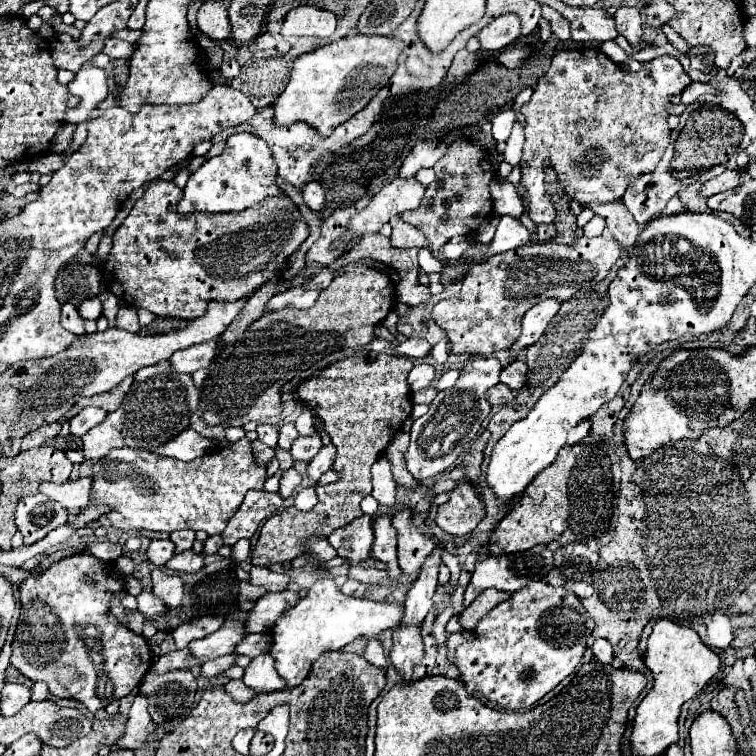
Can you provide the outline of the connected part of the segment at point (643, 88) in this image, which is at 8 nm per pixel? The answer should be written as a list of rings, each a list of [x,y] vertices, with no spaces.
[[[585,48],[585,50],[563,50],[559,52],[553,62],[551,62],[551,68],[549,72],[541,78],[541,82],[537,84],[535,92],[533,92],[533,98],[521,108],[523,116],[525,116],[525,144],[523,144],[523,158],[519,162],[519,168],[521,168],[521,182],[519,182],[519,188],[525,190],[525,200],[529,200],[529,218],[533,222],[553,222],[555,220],[555,208],[547,196],[547,190],[545,190],[545,166],[551,166],[555,170],[555,176],[563,188],[563,192],[577,200],[581,206],[589,206],[589,204],[605,204],[605,202],[613,202],[613,200],[619,200],[625,192],[625,188],[629,186],[629,182],[633,178],[637,178],[639,174],[645,174],[645,172],[653,172],[653,168],[657,166],[657,162],[661,160],[667,144],[669,144],[669,126],[667,126],[667,104],[669,104],[669,96],[671,94],[681,94],[685,86],[689,86],[691,78],[685,74],[683,66],[679,64],[677,58],[673,56],[659,56],[659,58],[653,58],[649,62],[643,62],[641,68],[637,72],[621,72],[619,66],[609,60],[601,50],[591,50],[591,48]]]

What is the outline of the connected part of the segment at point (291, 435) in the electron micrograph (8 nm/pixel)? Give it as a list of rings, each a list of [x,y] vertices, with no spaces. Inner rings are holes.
[[[287,422],[287,424],[283,424],[283,426],[279,428],[279,442],[277,442],[277,446],[279,446],[281,450],[289,450],[289,448],[291,448],[291,442],[293,442],[297,436],[299,436],[299,434],[297,434],[293,422]]]

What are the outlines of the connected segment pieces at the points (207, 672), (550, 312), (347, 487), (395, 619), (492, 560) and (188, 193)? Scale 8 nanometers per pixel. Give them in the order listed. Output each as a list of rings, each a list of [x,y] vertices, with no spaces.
[[[229,654],[229,656],[221,656],[217,660],[211,660],[211,662],[205,662],[203,668],[201,668],[201,678],[213,678],[217,676],[219,672],[225,672],[229,666],[233,666],[235,662],[235,654]]]
[[[545,298],[545,302],[539,302],[525,314],[525,318],[521,322],[523,332],[521,332],[519,340],[511,346],[511,358],[517,358],[525,346],[535,344],[539,340],[539,336],[545,332],[547,324],[549,324],[549,320],[559,312],[559,306],[561,306],[561,302],[557,302],[555,298]]]
[[[377,354],[375,360],[357,356],[343,358],[323,368],[319,376],[305,380],[293,392],[297,400],[313,408],[313,412],[323,420],[323,428],[337,448],[333,470],[337,472],[339,480],[335,484],[317,488],[319,502],[313,510],[299,512],[297,508],[287,508],[279,514],[273,514],[263,524],[257,544],[251,550],[253,564],[271,566],[275,562],[291,562],[303,554],[309,538],[325,538],[335,528],[341,528],[363,514],[359,504],[371,494],[371,466],[383,456],[391,438],[413,410],[411,390],[407,384],[407,374],[411,368],[411,358],[393,354]]]
[[[325,576],[309,588],[305,598],[287,608],[271,628],[271,656],[275,658],[275,670],[287,682],[285,690],[299,686],[313,660],[327,650],[341,650],[359,636],[377,636],[381,630],[397,628],[403,618],[403,608],[385,602],[371,602],[367,598],[345,596],[331,576]]]
[[[533,546],[521,554],[479,554],[475,562],[475,570],[471,576],[471,582],[467,584],[463,606],[469,606],[485,588],[497,588],[503,592],[515,592],[523,588],[527,582],[541,580],[545,574],[553,568],[553,552],[547,546]]]
[[[249,132],[231,134],[223,154],[205,160],[205,164],[189,176],[183,188],[185,194],[177,204],[177,212],[241,212],[269,194],[283,194],[283,190],[275,184],[275,176],[277,166],[263,138]]]

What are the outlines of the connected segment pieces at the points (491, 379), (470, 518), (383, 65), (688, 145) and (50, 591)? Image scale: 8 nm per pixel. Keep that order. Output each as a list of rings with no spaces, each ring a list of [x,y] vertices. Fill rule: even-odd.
[[[471,358],[471,362],[467,362],[467,366],[461,370],[457,384],[449,390],[439,392],[429,404],[429,412],[413,420],[411,444],[405,452],[407,470],[413,474],[413,478],[433,478],[445,472],[479,436],[481,424],[491,410],[485,392],[489,386],[499,384],[499,372],[501,364],[497,358]]]
[[[457,480],[449,492],[449,500],[437,508],[437,526],[453,536],[469,534],[477,522],[485,516],[483,504],[477,498],[471,482]]]
[[[353,34],[299,56],[293,64],[285,92],[273,102],[275,124],[289,126],[303,120],[317,128],[321,136],[331,136],[339,124],[347,122],[365,108],[369,100],[389,82],[397,70],[397,56],[401,50],[403,42],[399,38]]]
[[[703,104],[689,114],[687,124],[675,140],[671,170],[705,170],[715,164],[725,164],[727,156],[741,150],[741,138],[745,138],[745,126],[741,126],[741,118],[735,118],[731,110],[721,106]]]
[[[75,554],[75,556],[69,556],[69,558],[63,558],[63,560],[59,560],[57,564],[49,566],[43,574],[25,580],[25,582],[21,584],[21,604],[23,604],[23,610],[21,610],[21,618],[19,618],[19,624],[17,624],[15,640],[13,640],[13,644],[11,644],[11,646],[13,646],[11,664],[13,664],[23,676],[27,676],[27,678],[31,678],[31,680],[41,680],[41,682],[45,682],[45,684],[49,686],[49,692],[51,692],[53,696],[57,696],[57,698],[73,698],[73,700],[83,702],[89,712],[103,710],[103,708],[107,708],[111,702],[121,700],[123,696],[127,696],[133,688],[137,688],[137,686],[143,682],[145,674],[149,672],[149,668],[151,668],[151,664],[153,664],[153,656],[151,656],[149,644],[147,644],[147,640],[145,640],[143,636],[131,632],[127,626],[119,624],[115,616],[109,614],[109,600],[111,600],[113,594],[117,594],[117,592],[121,592],[121,590],[123,590],[123,578],[113,572],[113,564],[107,564],[107,562],[103,562],[103,560],[99,560],[99,558],[91,556],[91,554]],[[83,574],[93,576],[93,578],[97,580],[97,584],[95,584],[95,586],[85,584],[85,582],[81,580]]]

